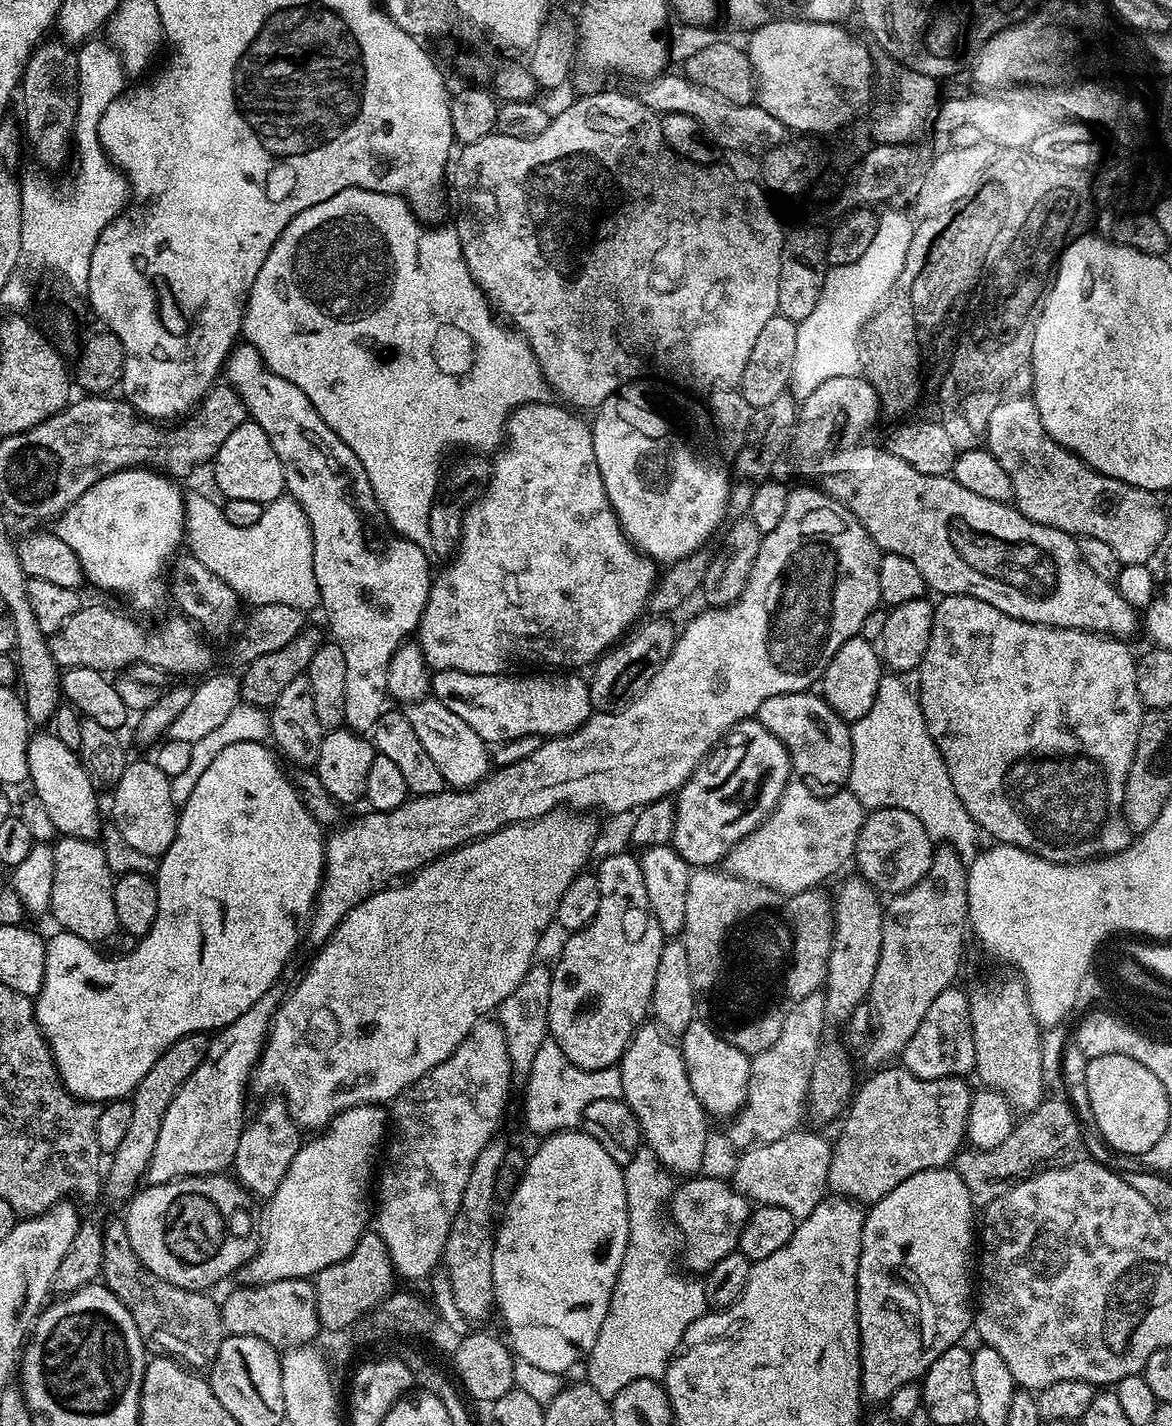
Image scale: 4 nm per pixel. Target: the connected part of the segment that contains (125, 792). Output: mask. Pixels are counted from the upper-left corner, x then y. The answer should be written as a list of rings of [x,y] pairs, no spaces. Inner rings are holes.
[[[151,759],[128,762],[125,772],[117,781],[112,792],[111,823],[115,824],[118,834],[135,846],[141,854],[150,854],[157,858],[170,850],[170,842],[174,842],[178,805],[170,794],[171,779],[158,770]]]

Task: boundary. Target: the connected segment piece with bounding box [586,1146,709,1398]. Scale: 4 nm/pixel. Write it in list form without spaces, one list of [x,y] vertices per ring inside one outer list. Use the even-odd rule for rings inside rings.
[[[641,1146],[634,1154],[634,1158],[630,1158],[630,1162],[623,1165],[623,1170],[628,1211],[628,1249],[612,1291],[608,1313],[606,1318],[602,1318],[602,1330],[598,1330],[598,1342],[594,1342],[586,1357],[586,1365],[588,1364],[586,1383],[594,1386],[594,1390],[598,1390],[598,1394],[606,1398],[616,1396],[618,1390],[622,1390],[622,1386],[635,1380],[654,1380],[663,1377],[688,1327],[709,1311],[703,1283],[695,1275],[684,1270],[679,1272],[675,1268],[682,1240],[675,1223],[666,1215],[665,1209],[664,1212],[660,1209],[672,1199],[673,1173],[664,1167],[658,1154],[647,1146]]]

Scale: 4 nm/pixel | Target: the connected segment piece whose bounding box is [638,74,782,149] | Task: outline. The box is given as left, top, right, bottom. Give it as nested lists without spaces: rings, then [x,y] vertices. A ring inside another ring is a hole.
[[[683,74],[668,75],[651,76],[649,80],[643,81],[639,85],[639,100],[657,114],[678,112],[690,114],[690,118],[698,118],[698,122],[702,122],[704,129],[710,133],[721,149],[748,148],[751,144],[756,144],[759,140],[774,135],[776,131],[781,131],[781,124],[766,110],[760,108],[759,103],[735,104],[722,98],[718,93],[712,92],[709,88],[690,82]]]

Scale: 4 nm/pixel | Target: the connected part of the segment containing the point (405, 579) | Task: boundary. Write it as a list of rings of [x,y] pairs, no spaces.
[[[237,343],[228,355],[222,369],[227,383],[236,389],[242,402],[248,408],[248,415],[270,438],[270,446],[274,446],[274,454],[282,462],[284,486],[287,495],[296,500],[309,520],[309,528],[313,534],[313,568],[320,591],[320,604],[328,615],[328,628],[332,631],[331,639],[342,650],[346,657],[346,718],[345,725],[353,732],[371,733],[376,727],[376,719],[380,717],[380,692],[386,689],[386,670],[390,658],[399,644],[405,643],[408,636],[420,627],[420,619],[428,601],[434,579],[433,569],[428,569],[430,556],[425,549],[405,536],[392,531],[386,523],[384,512],[376,501],[374,490],[370,486],[370,478],[366,478],[366,470],[358,456],[346,446],[330,426],[314,410],[310,398],[298,390],[286,378],[274,374],[264,367],[264,360],[253,344]]]

